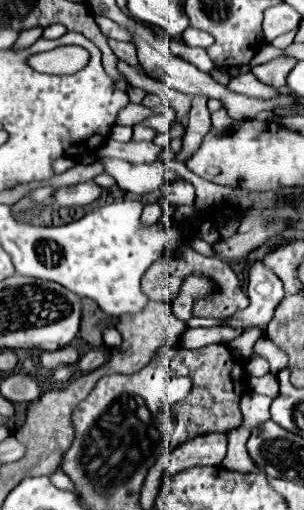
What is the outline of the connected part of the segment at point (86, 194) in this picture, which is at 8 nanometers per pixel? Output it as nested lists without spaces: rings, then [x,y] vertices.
[[[82,182],[66,188],[58,188],[54,192],[54,200],[60,206],[86,206],[92,204],[102,194],[102,188],[94,182]]]

